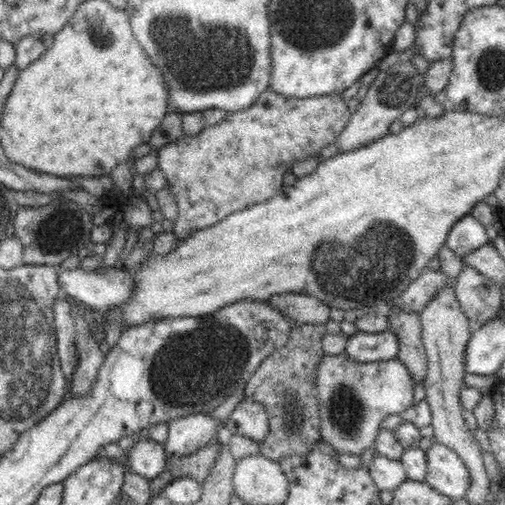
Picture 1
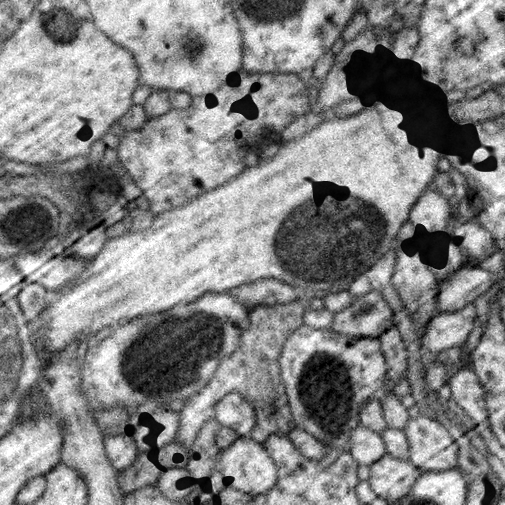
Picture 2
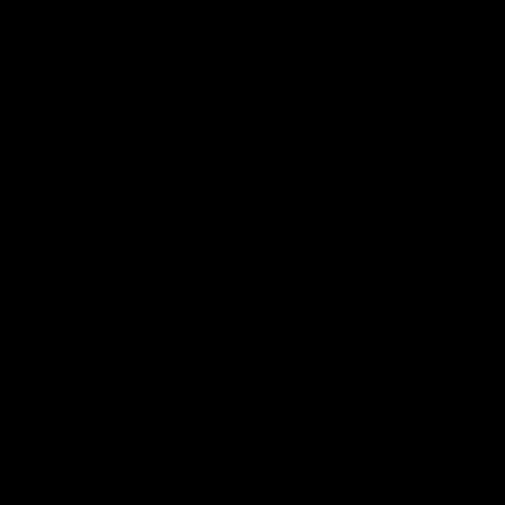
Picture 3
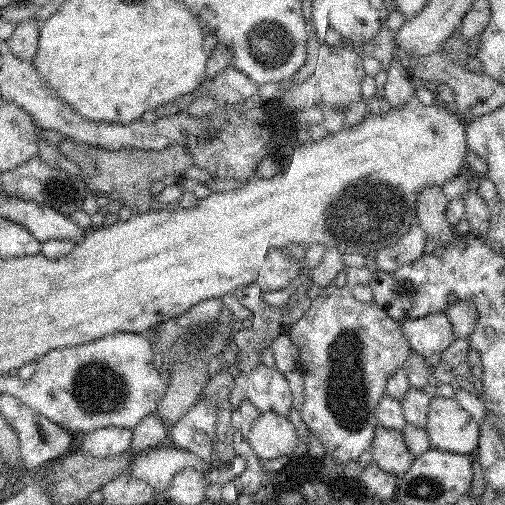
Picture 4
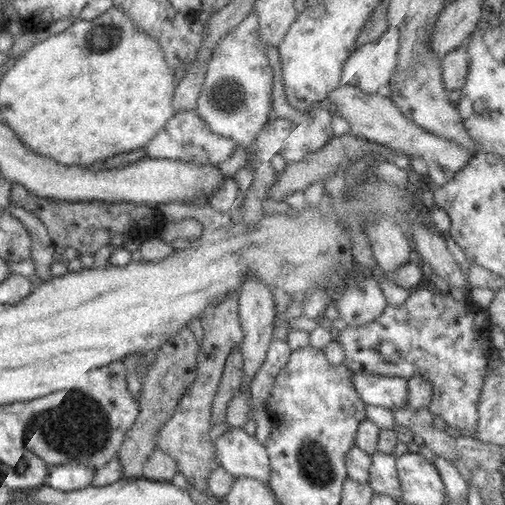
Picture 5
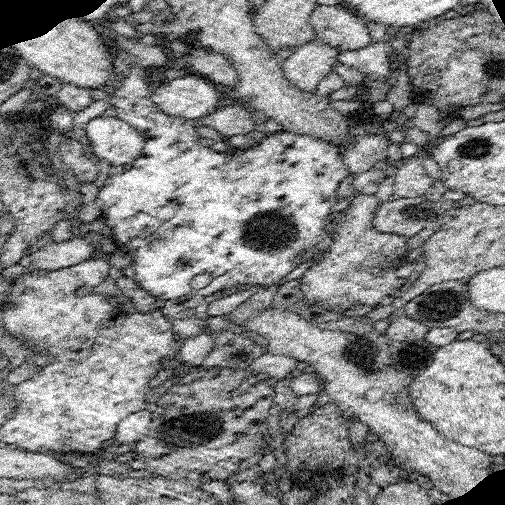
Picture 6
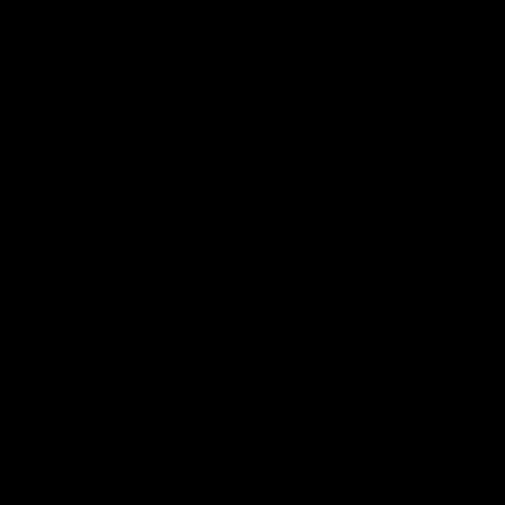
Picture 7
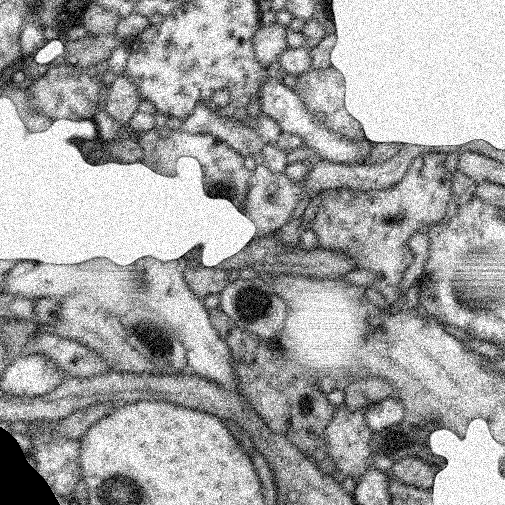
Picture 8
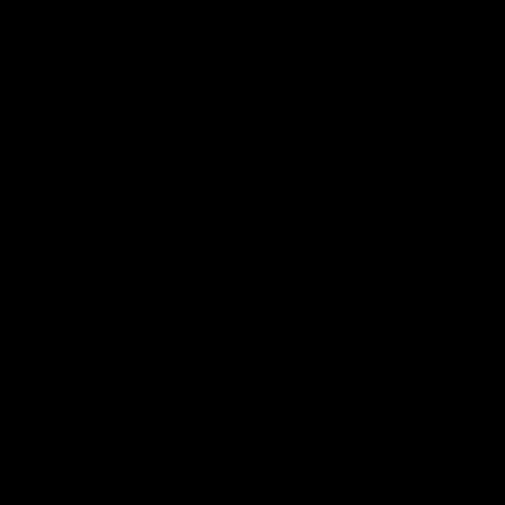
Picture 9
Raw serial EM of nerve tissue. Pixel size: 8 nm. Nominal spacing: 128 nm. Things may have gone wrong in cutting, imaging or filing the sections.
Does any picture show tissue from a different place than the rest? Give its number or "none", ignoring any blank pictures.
6

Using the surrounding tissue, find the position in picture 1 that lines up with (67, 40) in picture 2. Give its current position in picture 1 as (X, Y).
(109, 48)

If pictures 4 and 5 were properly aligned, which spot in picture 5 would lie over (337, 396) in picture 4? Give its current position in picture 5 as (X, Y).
(305, 454)

